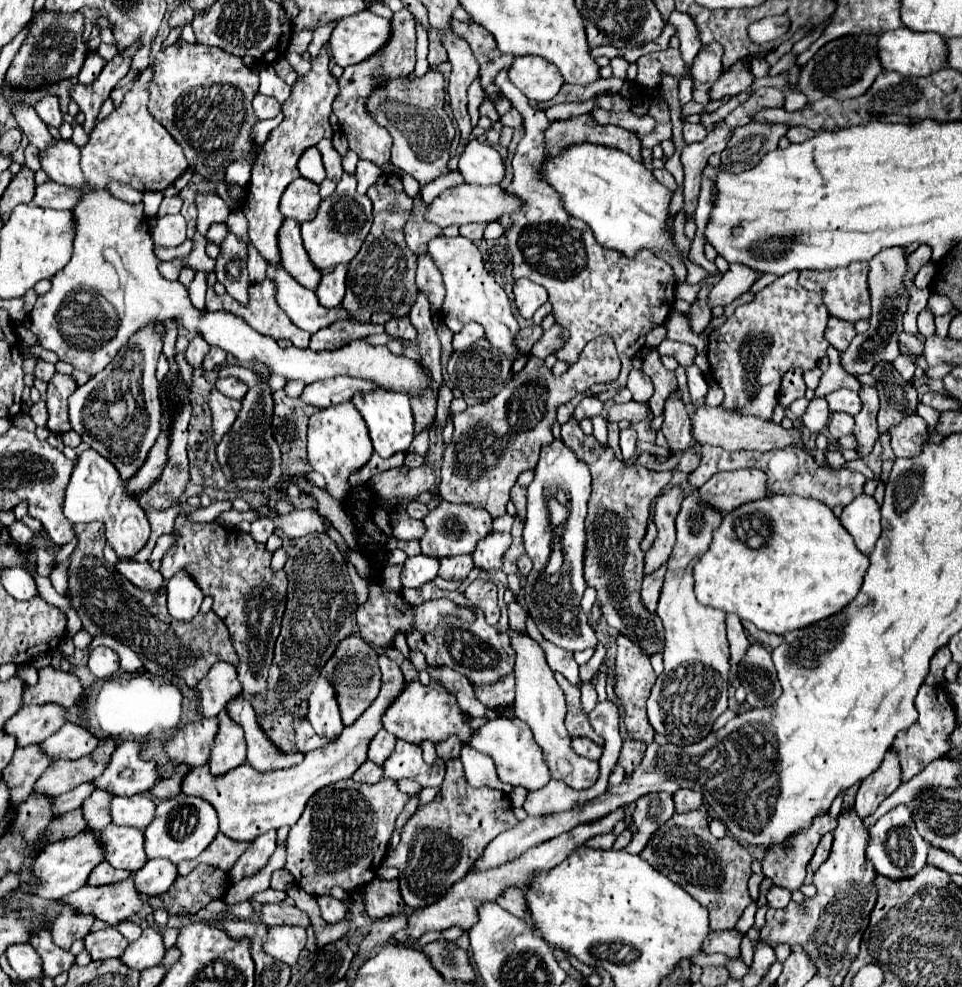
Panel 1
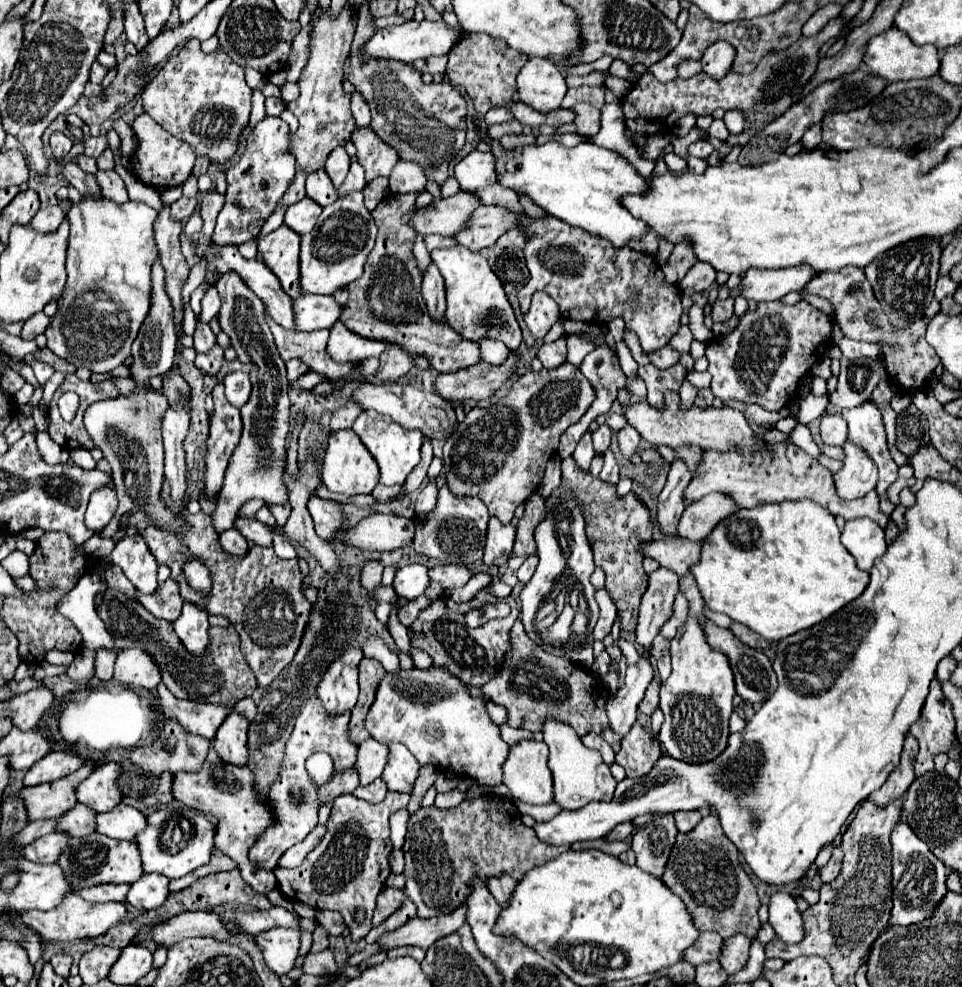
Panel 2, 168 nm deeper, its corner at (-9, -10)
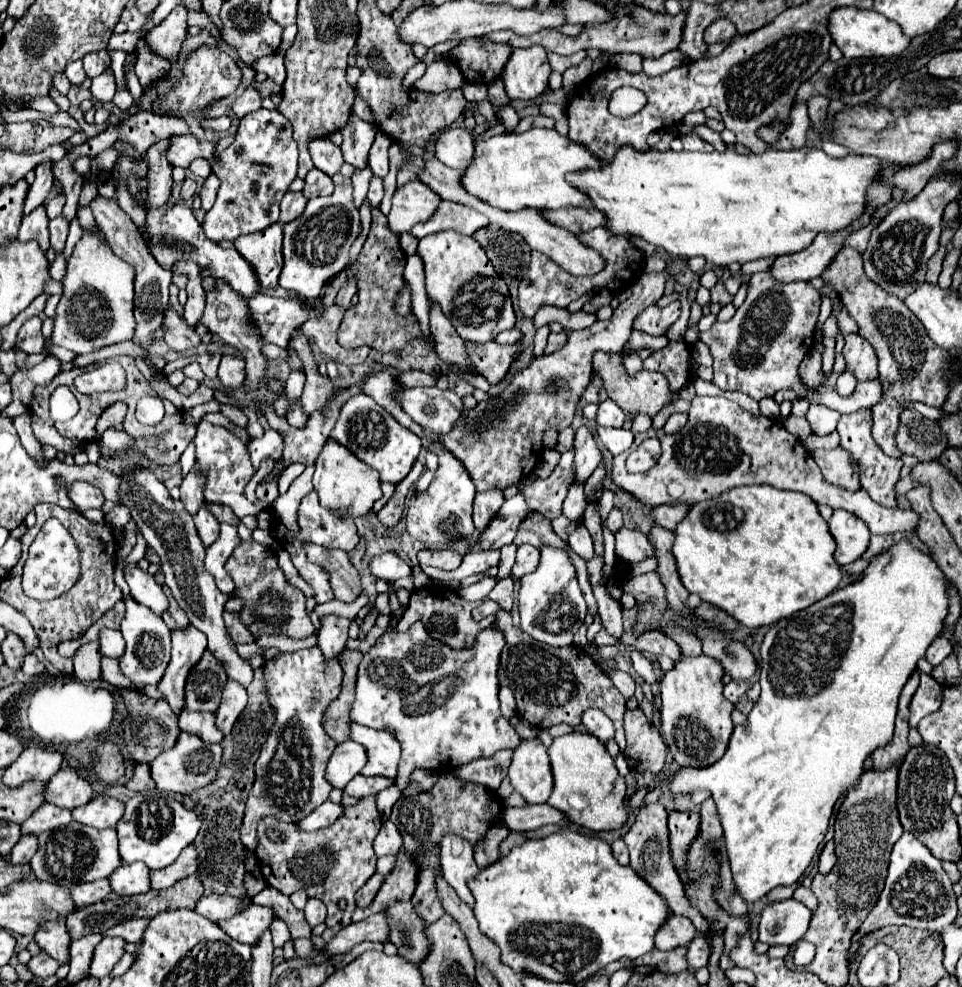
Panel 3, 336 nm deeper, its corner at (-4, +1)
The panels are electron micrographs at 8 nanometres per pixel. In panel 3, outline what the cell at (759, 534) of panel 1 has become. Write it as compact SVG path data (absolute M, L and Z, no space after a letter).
M767 484L737 486L717 498L693 504L689 514L675 526L673 534L673 556L683 586L703 602L725 610L747 628L769 626L809 608L817 600L829 596L843 578L833 558L835 540L829 534L827 522L819 516L817 504L801 492L785 492Z

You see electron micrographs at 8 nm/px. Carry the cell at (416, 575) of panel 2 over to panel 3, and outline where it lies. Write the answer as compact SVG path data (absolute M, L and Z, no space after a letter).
M385 552L385 554L379 554L379 556L371 558L369 570L371 570L373 576L377 576L381 580L387 580L387 582L399 580L399 578L405 578L405 576L411 574L409 564L405 560L401 560L399 556L395 556L393 552Z

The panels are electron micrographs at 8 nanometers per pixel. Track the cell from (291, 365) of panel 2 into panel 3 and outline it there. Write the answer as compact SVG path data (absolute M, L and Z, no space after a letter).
M274 344L263 345L262 353L268 359L276 359L276 358L284 359L288 355L287 349L278 347L277 345Z

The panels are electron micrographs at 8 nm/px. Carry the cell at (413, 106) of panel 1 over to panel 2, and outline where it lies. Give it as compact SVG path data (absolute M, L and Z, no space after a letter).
M364 3L358 15L356 35L350 53L350 73L348 81L364 95L370 105L374 133L392 145L402 159L414 161L424 169L426 179L442 185L448 179L448 165L454 153L464 147L466 139L466 103L454 85L448 81L424 85L420 73L410 63L400 61L376 61L362 55L362 45L374 33L370 23L372 15Z

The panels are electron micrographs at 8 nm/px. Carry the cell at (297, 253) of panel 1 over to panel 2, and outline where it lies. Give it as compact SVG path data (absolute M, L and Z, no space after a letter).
M286 225L258 241L258 251L264 257L264 263L274 271L282 289L290 293L292 299L304 295L302 289L298 289L298 245L300 235Z

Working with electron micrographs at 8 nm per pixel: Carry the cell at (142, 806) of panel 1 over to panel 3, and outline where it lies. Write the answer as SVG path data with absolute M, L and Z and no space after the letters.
M99 796L93 798L91 802L87 802L81 808L71 810L73 820L77 820L79 824L85 826L93 826L93 828L115 828L119 818L125 812L125 804L119 802L117 798L107 798L107 796Z

